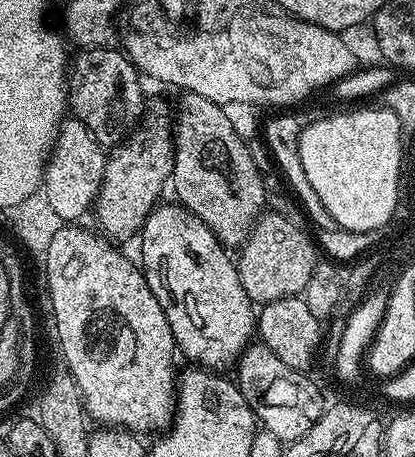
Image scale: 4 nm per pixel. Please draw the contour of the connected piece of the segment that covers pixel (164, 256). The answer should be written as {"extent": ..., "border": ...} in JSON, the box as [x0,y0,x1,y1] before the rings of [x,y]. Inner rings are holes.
{"extent":[139,202,257,370],"border":[[[160,202],[156,204],[155,209],[145,218],[141,229],[139,240],[139,252],[143,255],[141,259],[141,271],[143,277],[147,279],[149,290],[153,290],[153,298],[157,298],[157,302],[161,302],[161,310],[165,310],[165,318],[169,318],[169,330],[173,330],[173,338],[175,339],[175,347],[192,365],[206,368],[208,370],[227,370],[223,368],[234,369],[239,363],[239,356],[247,349],[248,344],[252,343],[253,337],[257,332],[257,312],[253,307],[253,302],[245,294],[245,286],[241,286],[241,278],[239,277],[239,269],[236,261],[233,259],[232,253],[224,248],[223,243],[219,241],[213,234],[213,230],[209,230],[209,226],[205,226],[205,222],[201,218],[197,218],[197,214],[193,214],[188,208],[183,207],[178,202]]]}

